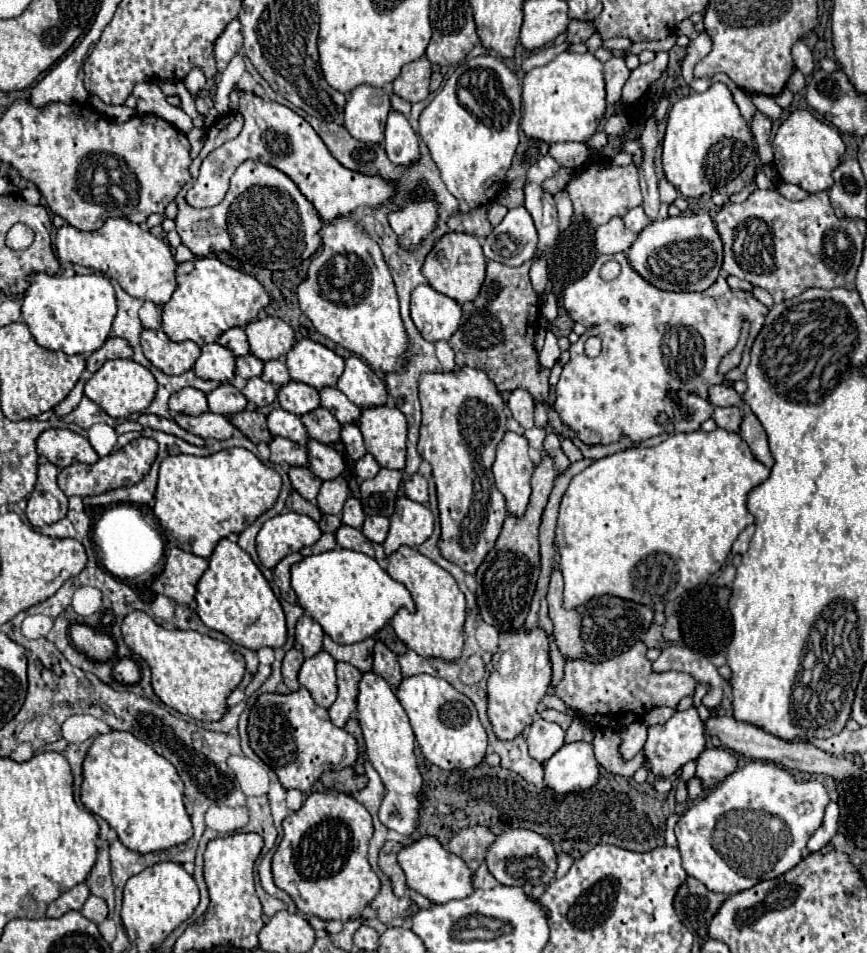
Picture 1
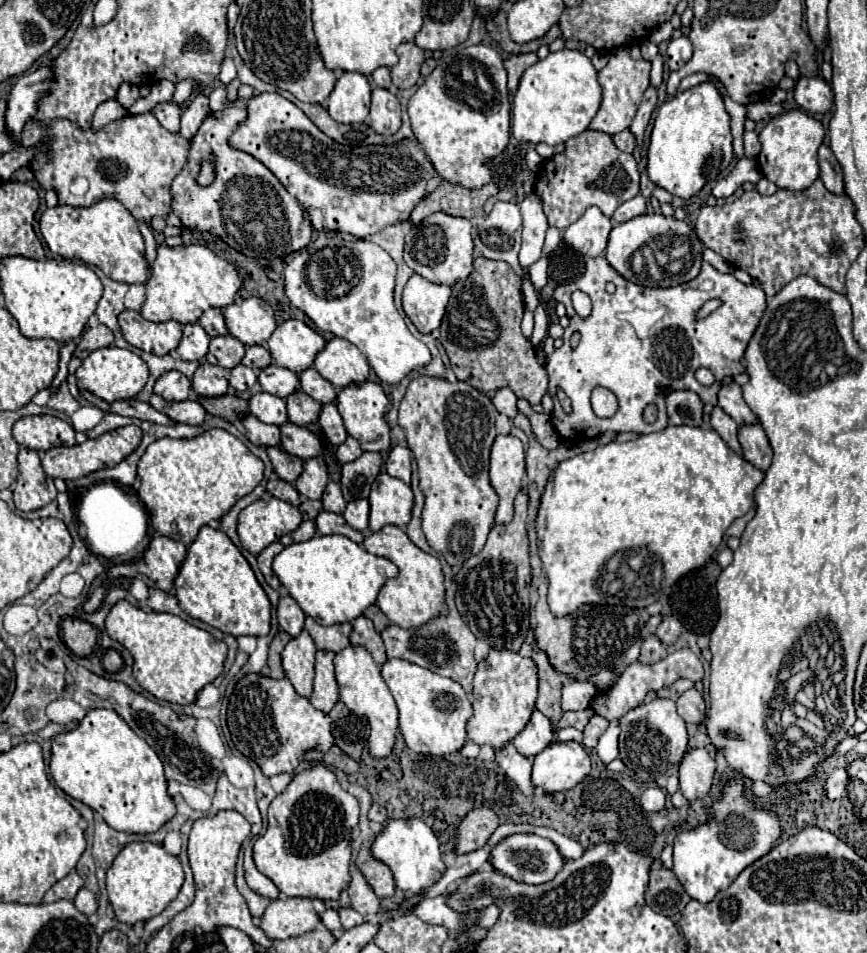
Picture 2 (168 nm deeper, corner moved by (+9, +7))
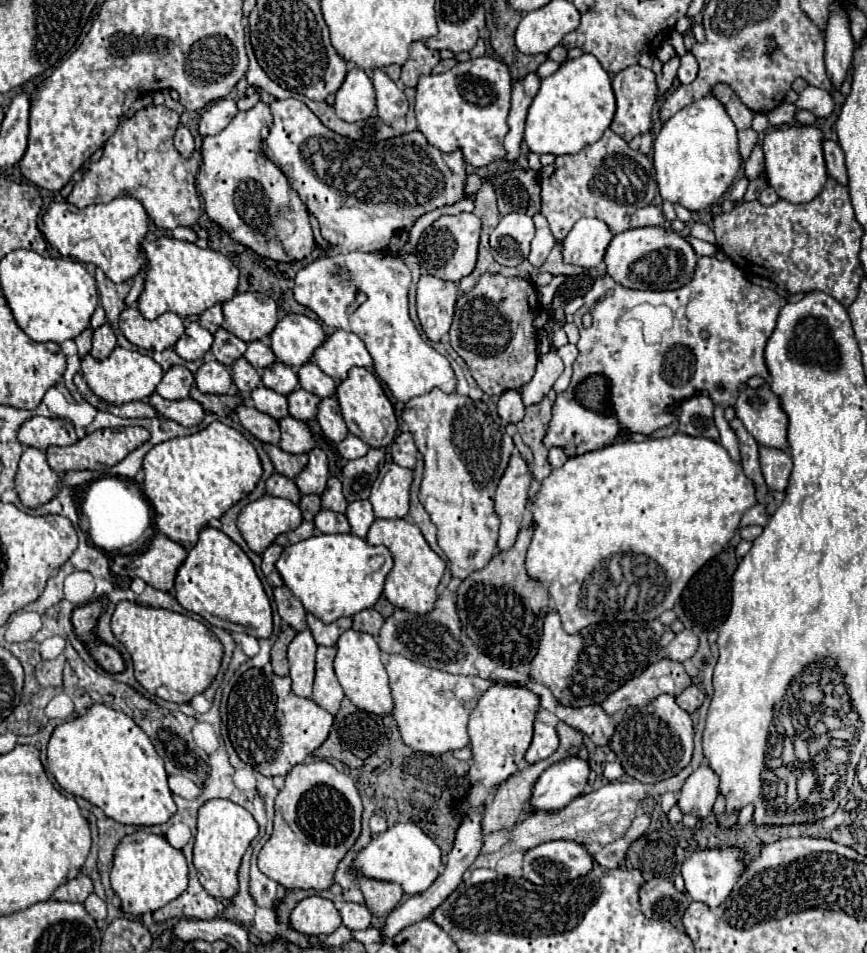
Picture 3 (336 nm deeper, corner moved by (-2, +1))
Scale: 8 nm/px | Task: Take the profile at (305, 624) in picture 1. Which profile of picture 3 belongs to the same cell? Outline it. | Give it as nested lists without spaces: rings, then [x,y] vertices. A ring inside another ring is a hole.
[[[283,585],[283,587],[275,587],[275,603],[277,603],[277,611],[281,615],[281,619],[285,623],[289,623],[295,631],[303,631],[307,629],[307,621],[305,621],[305,609],[299,603],[299,599],[295,599],[295,595],[291,595],[291,591]]]

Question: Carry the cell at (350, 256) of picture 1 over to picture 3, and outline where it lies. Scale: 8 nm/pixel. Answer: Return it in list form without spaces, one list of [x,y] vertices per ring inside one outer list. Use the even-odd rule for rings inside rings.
[[[351,251],[351,253],[333,255],[333,257],[321,255],[313,263],[305,265],[295,277],[293,295],[295,295],[297,303],[301,303],[301,305],[309,307],[313,313],[317,313],[317,317],[327,327],[351,331],[365,343],[367,351],[373,357],[375,373],[379,375],[379,379],[383,383],[387,383],[387,387],[391,389],[395,399],[409,401],[411,397],[417,397],[417,395],[423,395],[423,393],[431,391],[433,387],[439,387],[445,393],[453,393],[455,391],[455,375],[453,375],[453,369],[451,369],[447,357],[437,353],[431,345],[427,345],[421,339],[417,327],[413,325],[413,321],[409,317],[409,311],[407,311],[409,283],[411,283],[411,271],[407,269],[407,265],[399,257],[391,257],[387,253]],[[359,291],[367,295],[367,301],[361,304],[361,307],[355,313],[347,313],[347,307],[355,301]]]

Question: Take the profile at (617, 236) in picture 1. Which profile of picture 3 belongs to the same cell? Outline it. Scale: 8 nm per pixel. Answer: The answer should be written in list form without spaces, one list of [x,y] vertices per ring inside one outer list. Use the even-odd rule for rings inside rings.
[[[595,217],[579,219],[563,241],[563,259],[579,267],[597,267],[613,239],[607,223]]]

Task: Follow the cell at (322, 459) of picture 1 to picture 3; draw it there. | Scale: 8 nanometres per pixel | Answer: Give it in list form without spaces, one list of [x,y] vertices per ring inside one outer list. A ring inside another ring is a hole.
[[[285,417],[279,421],[281,427],[281,443],[279,447],[287,453],[293,455],[301,455],[301,453],[309,453],[311,447],[317,447],[315,439],[311,437],[309,427],[303,421],[297,421],[293,417]]]

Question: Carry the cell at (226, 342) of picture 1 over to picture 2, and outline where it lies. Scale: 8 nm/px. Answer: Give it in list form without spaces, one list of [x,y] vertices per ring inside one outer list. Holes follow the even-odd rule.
[[[208,309],[202,313],[202,319],[198,321],[204,331],[210,335],[210,337],[216,337],[216,335],[226,335],[228,329],[226,329],[226,323],[224,323],[224,315],[220,309]]]

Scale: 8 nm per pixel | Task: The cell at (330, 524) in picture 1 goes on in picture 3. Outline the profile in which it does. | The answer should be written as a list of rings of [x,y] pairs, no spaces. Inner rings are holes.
[[[303,495],[299,503],[303,511],[303,519],[315,519],[315,515],[321,511],[321,497],[319,495]]]

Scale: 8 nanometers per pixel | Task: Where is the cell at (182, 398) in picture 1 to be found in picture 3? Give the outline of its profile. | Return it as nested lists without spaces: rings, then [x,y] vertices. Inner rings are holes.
[[[171,367],[161,383],[157,385],[157,393],[163,397],[163,399],[169,399],[169,401],[179,401],[179,399],[187,399],[189,393],[191,393],[191,387],[195,383],[195,377],[189,369],[185,367]]]

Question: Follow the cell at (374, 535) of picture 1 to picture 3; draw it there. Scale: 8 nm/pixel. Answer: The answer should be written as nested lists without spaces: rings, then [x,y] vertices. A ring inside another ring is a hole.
[[[369,501],[349,503],[349,507],[347,507],[347,519],[349,519],[351,531],[353,531],[357,537],[363,537],[363,539],[365,539],[365,535],[367,535],[371,523],[375,521],[371,503],[369,503]]]

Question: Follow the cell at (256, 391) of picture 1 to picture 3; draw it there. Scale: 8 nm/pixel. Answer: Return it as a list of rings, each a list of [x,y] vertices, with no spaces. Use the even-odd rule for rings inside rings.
[[[237,359],[231,367],[233,373],[233,383],[241,393],[251,393],[255,387],[261,385],[261,375],[253,369],[253,365],[247,359]]]

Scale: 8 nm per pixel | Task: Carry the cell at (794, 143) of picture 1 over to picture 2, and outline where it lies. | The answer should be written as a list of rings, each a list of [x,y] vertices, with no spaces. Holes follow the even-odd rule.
[[[800,109],[786,111],[770,119],[758,137],[762,143],[762,151],[756,159],[760,173],[766,179],[770,179],[776,187],[790,189],[790,191],[804,191],[820,177],[818,147],[824,141],[824,127],[814,117],[808,117]]]

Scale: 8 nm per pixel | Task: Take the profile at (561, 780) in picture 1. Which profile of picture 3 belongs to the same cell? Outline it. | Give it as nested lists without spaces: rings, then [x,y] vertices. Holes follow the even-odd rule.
[[[567,757],[543,771],[535,781],[531,805],[537,811],[557,811],[585,793],[589,781],[589,763],[581,757]]]

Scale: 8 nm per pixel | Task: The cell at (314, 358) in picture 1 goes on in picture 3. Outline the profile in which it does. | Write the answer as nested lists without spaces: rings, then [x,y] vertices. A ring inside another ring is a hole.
[[[287,315],[277,323],[269,339],[277,361],[297,371],[311,361],[315,347],[321,347],[327,335],[317,321],[305,315]]]

